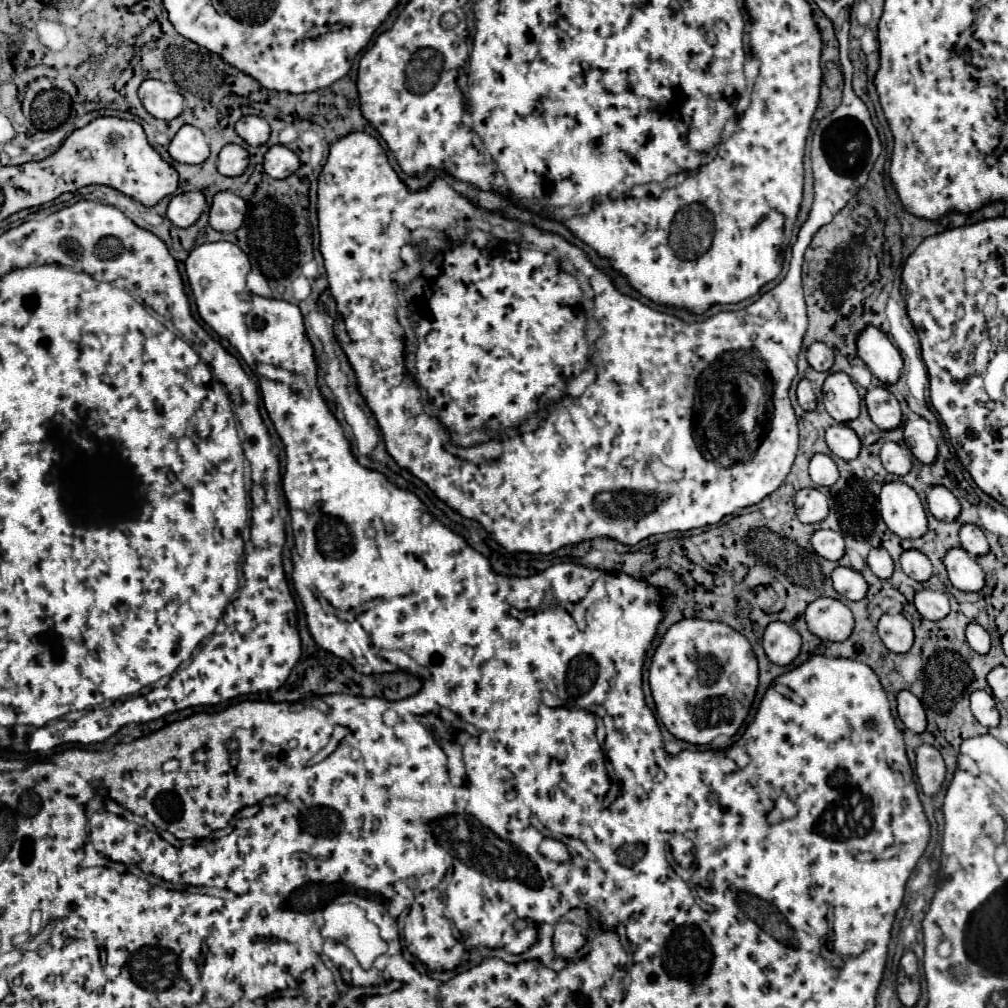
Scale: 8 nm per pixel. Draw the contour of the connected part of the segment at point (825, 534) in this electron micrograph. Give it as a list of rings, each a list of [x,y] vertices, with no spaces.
[[[817,530],[811,538],[811,544],[815,548],[815,552],[827,560],[841,560],[843,552],[845,552],[845,544],[843,544],[843,536],[839,532],[833,530]]]

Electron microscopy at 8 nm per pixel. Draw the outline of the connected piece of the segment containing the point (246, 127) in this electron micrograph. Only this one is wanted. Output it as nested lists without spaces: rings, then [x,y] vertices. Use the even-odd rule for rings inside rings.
[[[243,116],[237,126],[235,126],[237,134],[249,144],[249,146],[261,146],[269,140],[271,128],[269,122],[261,116]]]

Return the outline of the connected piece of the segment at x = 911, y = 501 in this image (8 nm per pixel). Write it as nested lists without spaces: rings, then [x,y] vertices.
[[[889,482],[883,486],[881,516],[891,532],[899,538],[921,538],[927,534],[927,514],[917,492],[905,482]]]

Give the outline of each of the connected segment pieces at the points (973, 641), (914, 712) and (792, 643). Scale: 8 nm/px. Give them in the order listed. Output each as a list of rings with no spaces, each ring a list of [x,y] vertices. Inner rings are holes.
[[[969,624],[967,626],[967,642],[977,654],[987,654],[991,648],[991,638],[987,630],[979,624]]]
[[[903,690],[897,694],[897,712],[899,712],[899,718],[903,720],[903,724],[921,734],[925,732],[925,726],[927,726],[927,718],[925,718],[925,710],[919,702],[919,698],[915,698],[909,690]]]
[[[771,622],[763,636],[763,650],[777,666],[789,666],[801,650],[801,636],[785,622]]]

